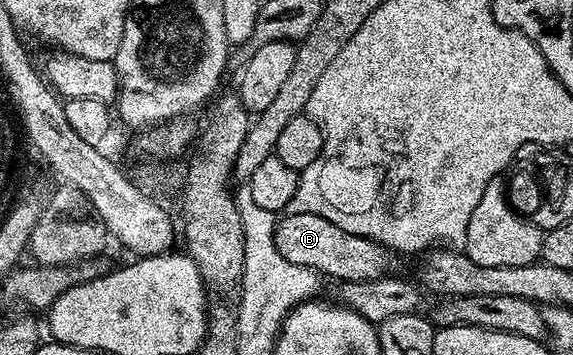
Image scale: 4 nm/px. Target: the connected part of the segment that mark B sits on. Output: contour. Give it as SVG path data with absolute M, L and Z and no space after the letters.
M293 213L290 216L282 227L280 224L273 232L275 245L287 262L309 266L322 276L330 275L341 283L383 279L390 274L389 266L392 265L394 256L388 247L362 235L347 233L339 229L339 225L327 221L327 217L304 213Z

